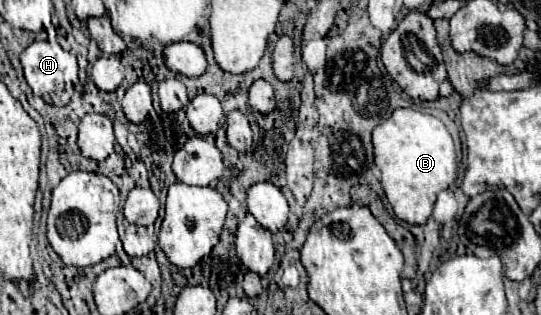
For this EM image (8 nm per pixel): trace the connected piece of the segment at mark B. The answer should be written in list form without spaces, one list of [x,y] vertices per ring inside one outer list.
[[[397,108],[389,120],[373,130],[375,166],[381,172],[381,186],[399,220],[425,224],[431,216],[437,192],[449,188],[457,178],[453,138],[445,124],[413,108]]]

